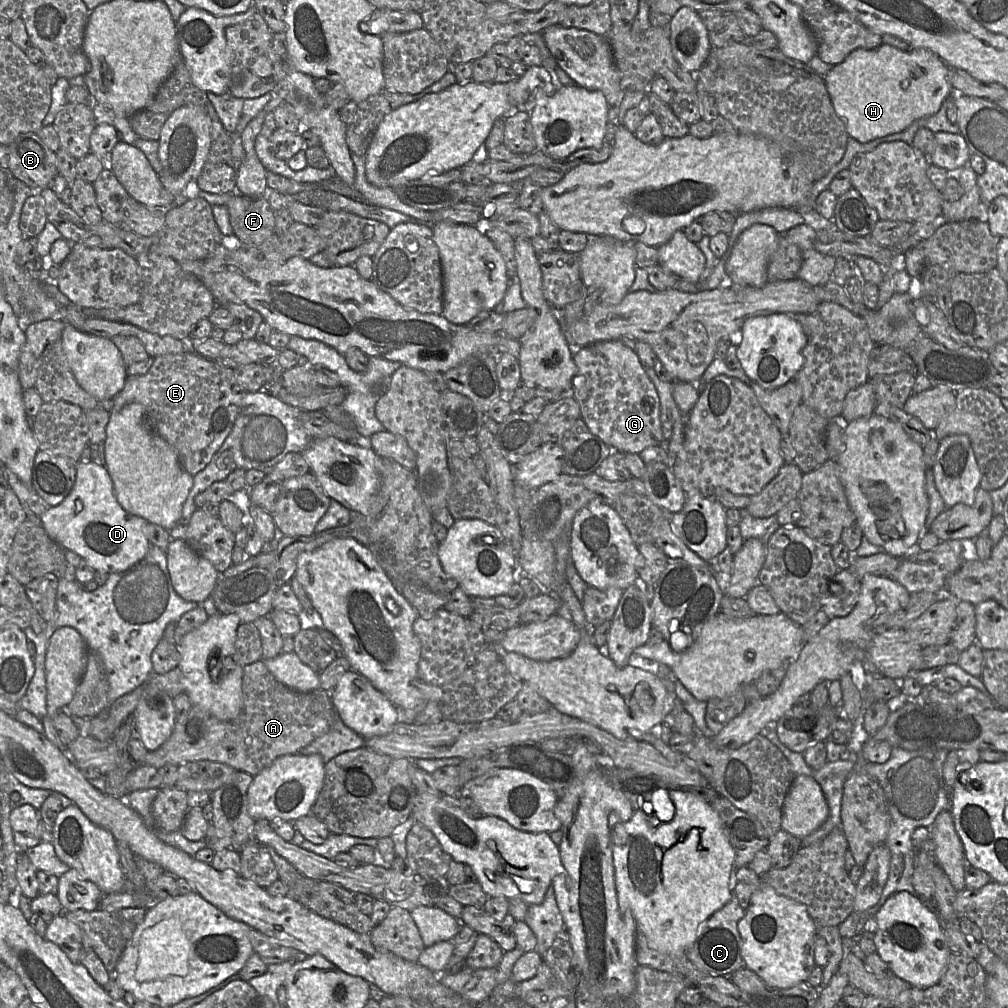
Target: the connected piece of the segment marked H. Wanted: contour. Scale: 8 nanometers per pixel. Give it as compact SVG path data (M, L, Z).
M884 43L875 49L852 51L843 62L834 65L823 76L823 81L848 135L861 143L900 132L914 121L935 114L954 92L949 81L949 66L936 54L915 47L903 51Z

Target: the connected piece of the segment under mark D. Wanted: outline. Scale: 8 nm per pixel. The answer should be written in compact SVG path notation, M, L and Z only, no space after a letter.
M93 461L77 463L75 483L70 493L59 505L50 506L41 515L41 523L57 544L76 552L98 572L125 571L139 562L150 547L147 521L129 513L117 502L108 470Z

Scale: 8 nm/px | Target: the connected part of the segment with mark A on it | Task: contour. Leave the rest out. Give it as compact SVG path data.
M263 660L243 667L242 693L243 709L233 721L220 721L192 706L185 717L176 719L170 738L157 750L149 751L142 764L159 769L166 764L210 760L255 776L277 758L296 754L326 734L335 718L330 692L293 690L279 682Z

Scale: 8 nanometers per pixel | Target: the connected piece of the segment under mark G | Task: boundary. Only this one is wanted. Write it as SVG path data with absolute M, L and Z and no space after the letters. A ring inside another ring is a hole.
M620 340L593 343L576 349L577 370L571 395L580 407L580 419L613 451L639 454L651 446L665 446L660 419L660 399L635 351Z

